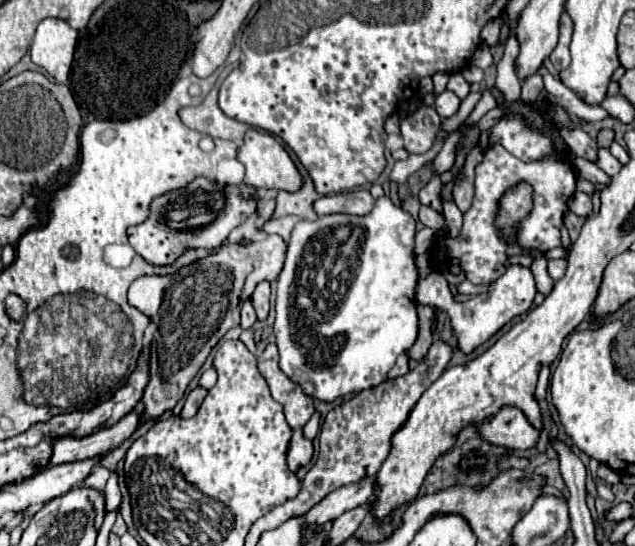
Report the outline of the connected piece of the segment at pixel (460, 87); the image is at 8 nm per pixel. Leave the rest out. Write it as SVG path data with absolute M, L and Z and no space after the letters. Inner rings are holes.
M453 73L453 75L449 77L447 89L449 89L449 91L453 91L457 97L465 99L465 97L467 97L467 93L469 93L469 83L463 79L463 75L461 75L461 73Z

